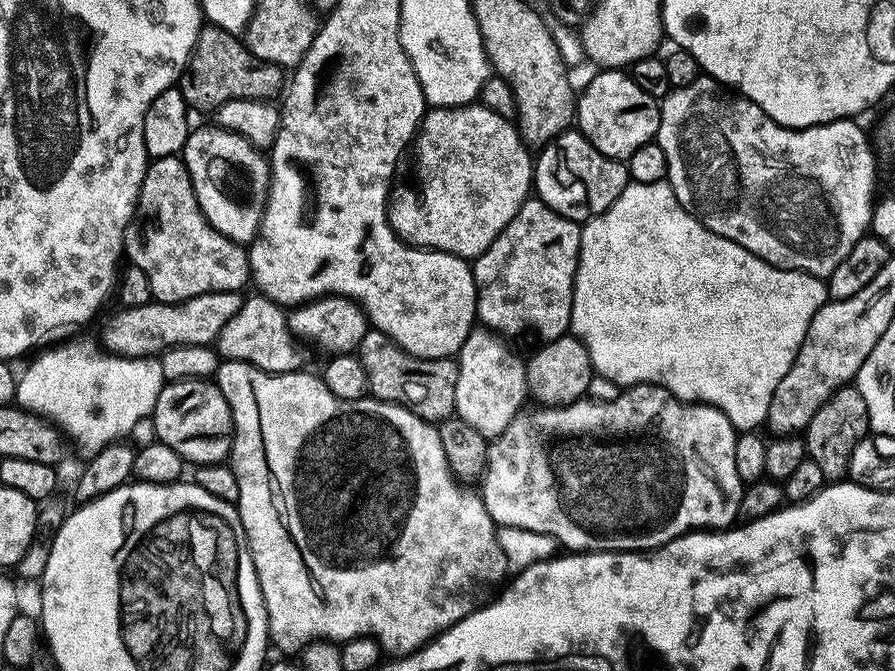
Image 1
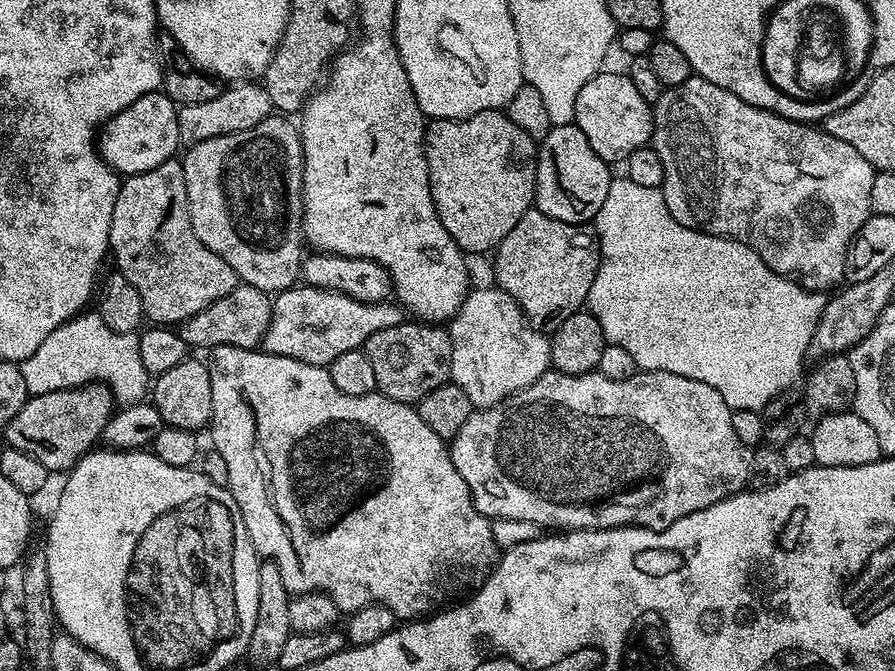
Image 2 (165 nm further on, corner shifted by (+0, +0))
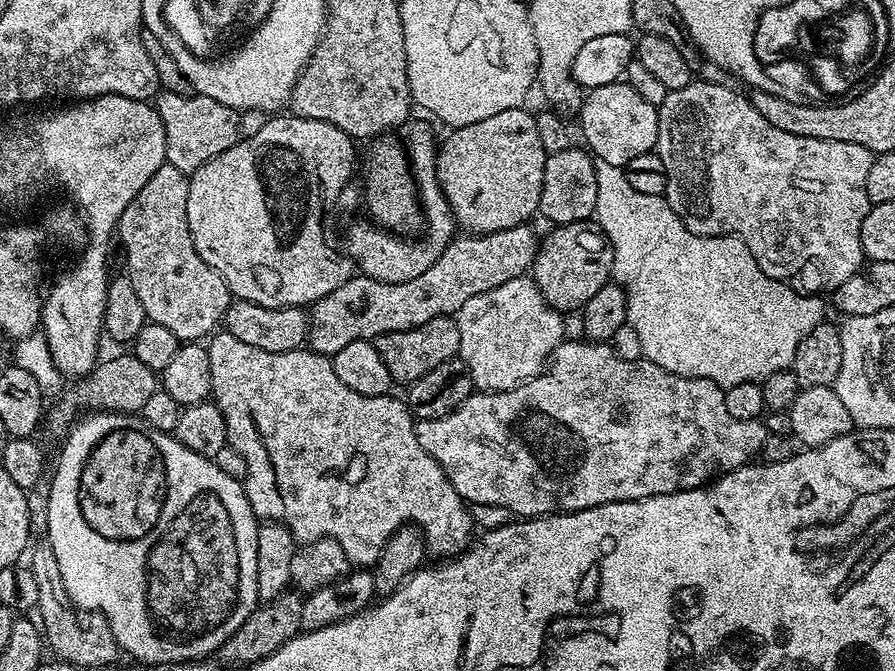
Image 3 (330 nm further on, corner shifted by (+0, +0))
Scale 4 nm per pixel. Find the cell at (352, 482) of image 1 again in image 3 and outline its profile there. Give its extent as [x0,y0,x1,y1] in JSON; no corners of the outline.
[206,330,474,566]

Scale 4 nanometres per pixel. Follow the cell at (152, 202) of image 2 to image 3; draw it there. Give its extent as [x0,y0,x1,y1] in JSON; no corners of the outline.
[118,162,234,342]

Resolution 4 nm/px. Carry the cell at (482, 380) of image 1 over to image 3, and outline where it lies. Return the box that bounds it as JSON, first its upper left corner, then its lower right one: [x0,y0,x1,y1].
[454,276,566,392]

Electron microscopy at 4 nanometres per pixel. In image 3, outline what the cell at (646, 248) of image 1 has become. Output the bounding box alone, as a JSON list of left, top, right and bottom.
[594,159,825,389]

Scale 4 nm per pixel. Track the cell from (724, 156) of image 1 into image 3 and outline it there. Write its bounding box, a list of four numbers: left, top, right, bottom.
[654,79,874,294]

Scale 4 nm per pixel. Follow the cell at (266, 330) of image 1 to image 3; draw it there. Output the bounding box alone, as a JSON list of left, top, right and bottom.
[307,224,538,358]

